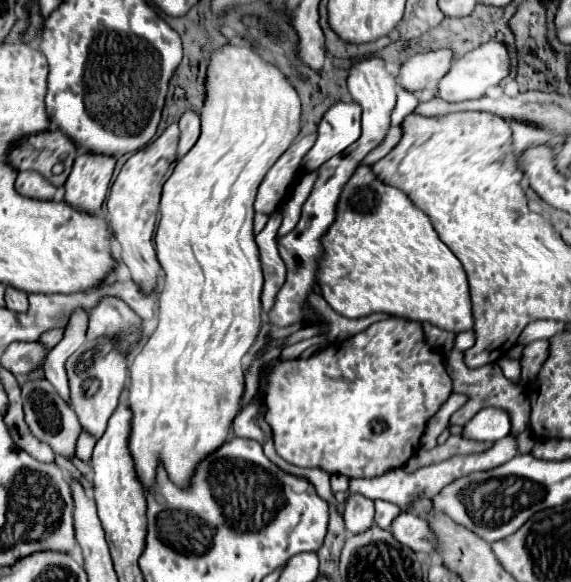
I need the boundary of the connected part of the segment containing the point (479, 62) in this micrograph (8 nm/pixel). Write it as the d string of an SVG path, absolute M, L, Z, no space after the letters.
M485 42L479 48L471 50L469 54L461 56L451 70L445 74L445 78L437 86L437 96L441 96L447 102L461 102L461 100L471 100L471 98L481 98L491 86L497 86L503 78L507 78L511 72L511 60L509 60L509 50L503 42Z

